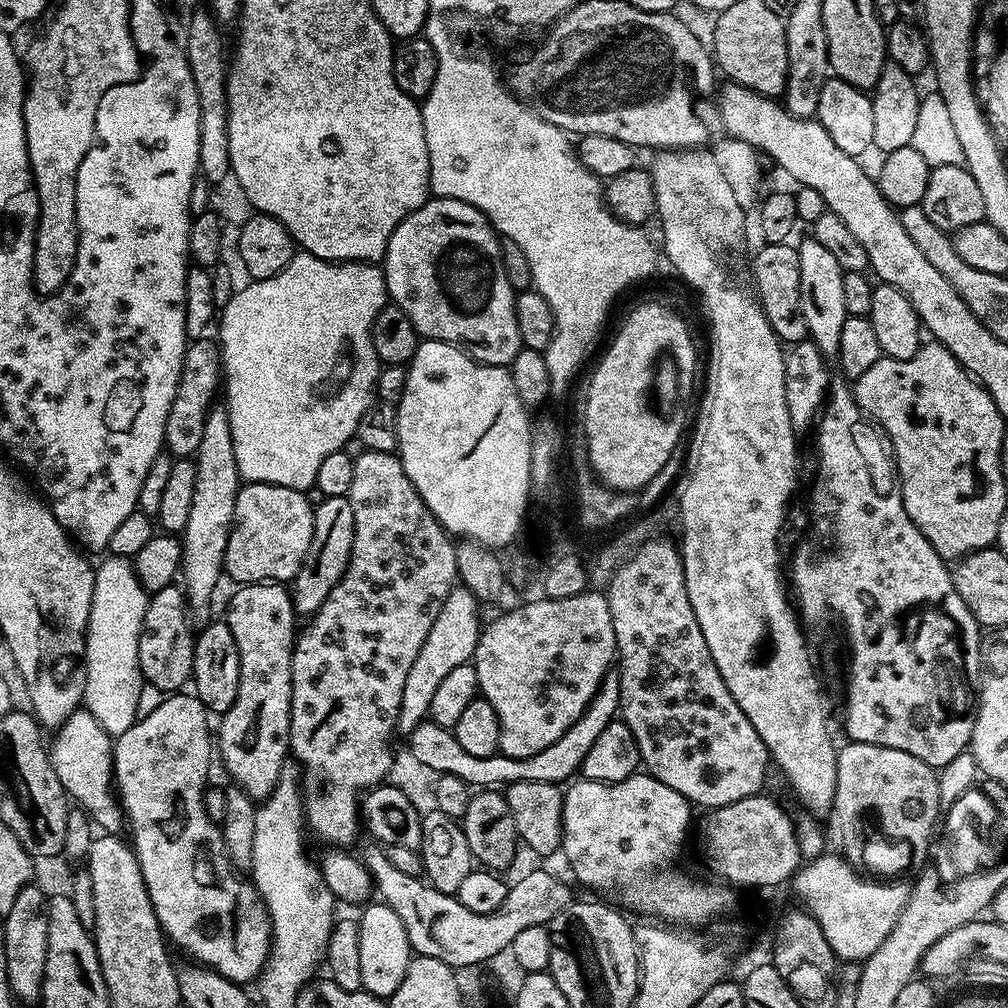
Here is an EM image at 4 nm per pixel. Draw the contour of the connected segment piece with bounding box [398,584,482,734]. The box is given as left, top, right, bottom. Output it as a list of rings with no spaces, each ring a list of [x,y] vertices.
[[[455,585],[444,599],[442,609],[434,620],[433,626],[423,643],[414,663],[410,666],[410,674],[406,674],[406,686],[402,686],[402,702],[400,703],[400,718],[398,728],[401,733],[413,732],[419,724],[425,723],[430,702],[441,684],[442,678],[450,674],[456,666],[469,663],[474,657],[477,638],[482,631],[482,619],[478,616],[480,602],[470,594],[463,585]]]

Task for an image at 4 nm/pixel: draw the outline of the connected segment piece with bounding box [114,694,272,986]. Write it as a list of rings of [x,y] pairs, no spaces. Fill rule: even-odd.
[[[172,694],[169,695],[162,702],[162,706],[158,706],[158,710],[154,710],[154,714],[146,714],[145,716],[139,717],[134,724],[130,726],[125,733],[121,734],[120,737],[115,741],[114,744],[114,788],[118,793],[118,799],[122,805],[123,815],[126,817],[126,824],[129,824],[132,827],[132,840],[130,839],[131,847],[134,849],[136,853],[136,860],[140,863],[140,869],[142,870],[142,878],[146,882],[146,886],[148,887],[148,893],[150,894],[150,898],[152,899],[152,904],[156,908],[156,917],[160,919],[160,927],[166,933],[167,939],[171,941],[173,945],[177,944],[180,948],[185,948],[186,951],[189,952],[190,955],[193,956],[193,961],[199,962],[201,965],[207,966],[212,969],[214,972],[220,972],[226,979],[234,981],[235,984],[239,984],[241,986],[247,985],[247,980],[255,981],[257,977],[259,977],[260,973],[263,972],[265,964],[268,962],[268,953],[271,947],[271,939],[272,939],[272,925],[268,921],[268,911],[264,908],[264,902],[260,899],[256,894],[256,889],[253,887],[251,883],[247,879],[239,880],[238,877],[235,876],[232,871],[234,871],[233,865],[230,863],[228,859],[228,850],[224,847],[224,833],[222,831],[221,825],[217,823],[217,821],[211,820],[206,814],[206,810],[204,809],[204,789],[206,785],[209,783],[208,780],[208,767],[211,766],[212,760],[214,764],[214,740],[208,737],[208,719],[210,719],[210,713],[207,708],[204,707],[203,702],[195,695],[188,694],[188,696],[180,696],[181,694]]]

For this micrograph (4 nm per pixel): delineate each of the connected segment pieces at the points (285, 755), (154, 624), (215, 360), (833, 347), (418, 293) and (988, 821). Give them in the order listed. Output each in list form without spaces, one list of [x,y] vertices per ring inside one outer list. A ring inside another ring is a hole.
[[[265,582],[246,584],[235,589],[228,604],[226,623],[238,646],[240,673],[238,674],[238,698],[234,706],[219,717],[218,760],[224,763],[232,775],[231,783],[243,790],[253,801],[263,802],[274,790],[282,766],[289,759],[288,735],[290,734],[290,710],[292,709],[292,647],[298,635],[298,613],[292,603],[292,592],[283,583]]]
[[[161,586],[159,590],[151,593],[140,631],[138,654],[143,679],[149,684],[158,686],[166,694],[172,694],[179,689],[176,688],[179,684],[189,683],[192,671],[194,628],[186,611],[183,591],[179,587],[168,587]]]
[[[193,339],[184,349],[180,381],[164,431],[164,448],[176,458],[195,457],[198,445],[202,443],[202,429],[206,427],[206,418],[214,407],[212,399],[215,398],[216,391],[219,393],[222,388],[220,345],[215,339],[208,339]]]
[[[805,238],[798,244],[800,257],[798,266],[802,269],[802,286],[800,287],[800,305],[802,318],[806,318],[808,336],[818,346],[825,358],[832,358],[839,353],[842,340],[842,322],[849,316],[842,291],[842,278],[845,270],[838,266],[836,259],[829,254],[817,240]]]
[[[455,196],[429,198],[418,210],[410,213],[394,230],[382,261],[382,267],[391,303],[396,304],[404,311],[406,318],[410,318],[410,322],[416,327],[416,331],[420,333],[421,337],[462,346],[472,359],[479,360],[482,364],[508,366],[511,365],[513,358],[519,354],[522,345],[520,343],[520,335],[518,334],[518,322],[516,321],[517,293],[512,289],[510,282],[506,278],[498,233],[492,227],[487,216],[478,211],[475,204],[467,204],[466,201]]]
[[[971,788],[962,793],[960,796],[955,797],[949,804],[949,810],[945,811],[942,828],[944,830],[942,837],[939,836],[929,845],[929,861],[932,860],[931,867],[933,871],[938,874],[941,883],[952,883],[962,879],[962,877],[969,876],[969,874],[990,868],[995,864],[997,856],[992,845],[988,844],[988,836],[998,824],[998,811],[993,802],[980,790],[979,788]]]

